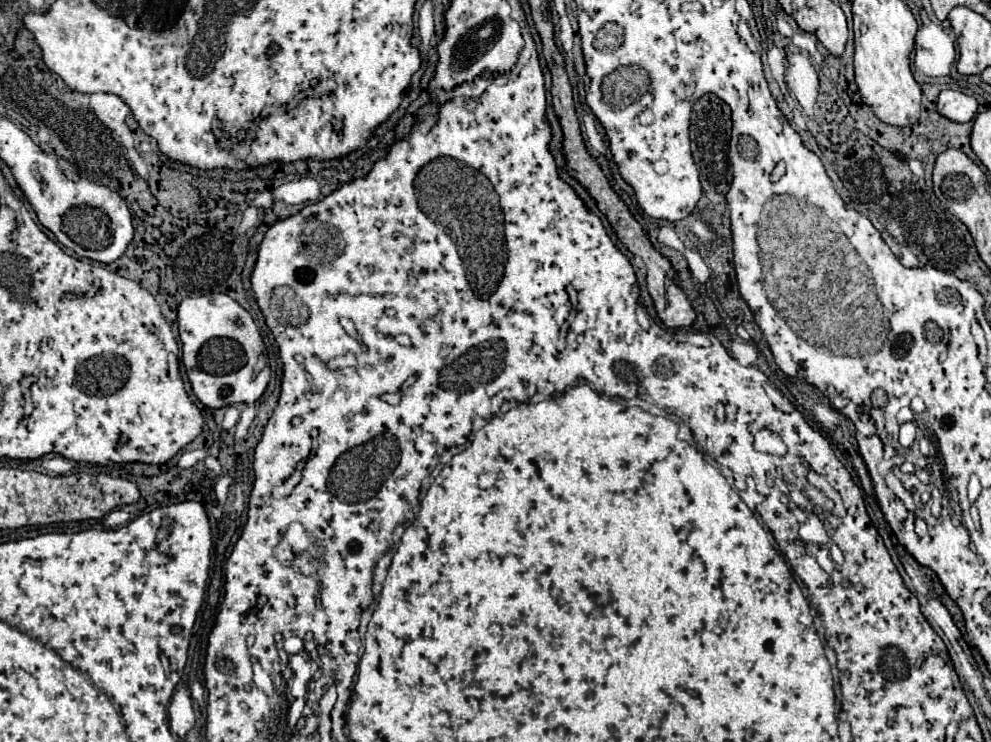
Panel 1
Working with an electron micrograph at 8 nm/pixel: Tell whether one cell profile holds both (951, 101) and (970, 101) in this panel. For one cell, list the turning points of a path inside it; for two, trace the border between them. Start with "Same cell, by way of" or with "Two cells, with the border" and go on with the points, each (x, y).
Same cell, by way of (961, 103)

